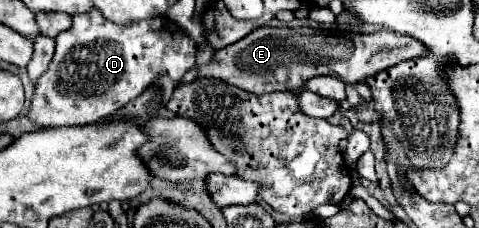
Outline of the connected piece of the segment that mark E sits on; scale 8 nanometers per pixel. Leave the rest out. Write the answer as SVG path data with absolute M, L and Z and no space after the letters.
M262 26L246 38L216 50L214 60L200 68L198 76L220 78L240 90L252 94L270 94L286 90L302 90L306 80L316 76L332 76L344 84L358 84L404 60L422 58L430 52L416 38L378 30L372 34L352 34L346 30L326 28L270 28Z

